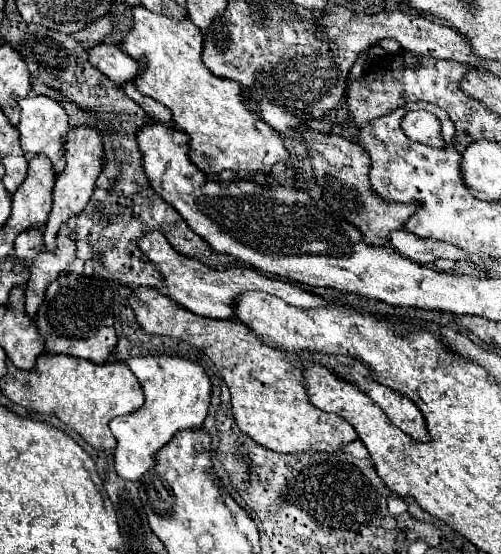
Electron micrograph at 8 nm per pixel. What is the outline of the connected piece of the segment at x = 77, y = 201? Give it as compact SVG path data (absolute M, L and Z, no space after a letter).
M79 126L73 128L67 134L67 144L65 144L65 170L57 176L55 188L53 188L53 210L49 214L49 220L45 224L43 230L43 242L47 250L54 250L55 236L59 232L59 228L69 222L71 216L77 216L83 212L83 208L87 206L93 190L95 190L95 180L101 172L101 160L103 160L103 144L101 144L101 136L93 126Z

